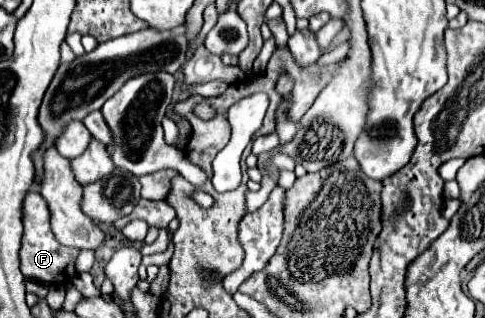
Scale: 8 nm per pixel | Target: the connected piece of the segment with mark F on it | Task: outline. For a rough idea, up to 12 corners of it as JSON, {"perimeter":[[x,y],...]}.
{"perimeter":[[37,191],[23,201],[21,273],[45,285],[75,277],[79,249],[55,241]]}

